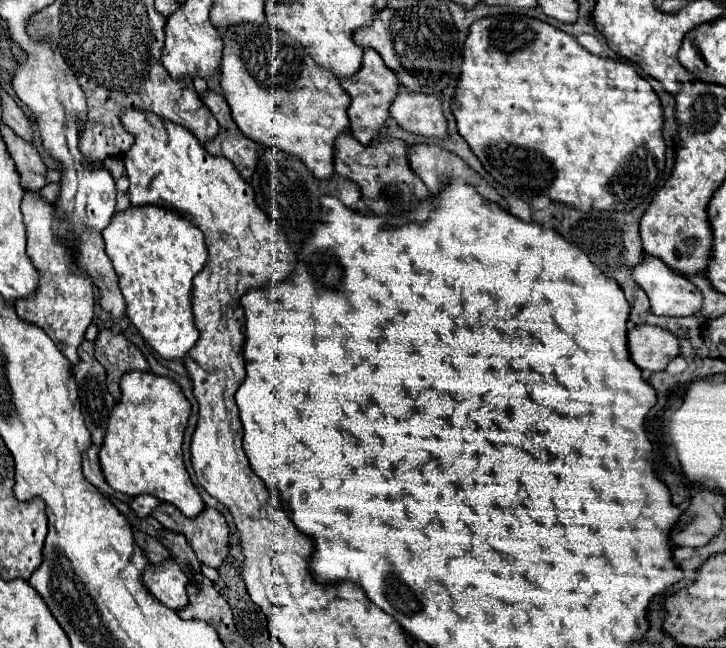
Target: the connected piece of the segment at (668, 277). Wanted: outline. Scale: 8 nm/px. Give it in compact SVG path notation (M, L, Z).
M644 256L644 262L632 270L632 276L636 284L648 294L652 312L656 316L692 316L692 314L698 314L702 308L702 302L704 302L702 292L686 276L674 272L654 256Z

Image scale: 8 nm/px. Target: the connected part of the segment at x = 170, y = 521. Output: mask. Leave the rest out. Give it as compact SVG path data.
M162 502L162 504L154 510L152 516L154 516L166 530L172 530L172 532L176 532L176 534L184 534L186 540L188 540L188 544L192 546L196 558L198 558L202 564L212 566L212 568L220 568L222 562L226 560L226 556L228 556L228 552L230 552L230 542L228 542L228 538L230 538L230 528L228 528L226 518L224 518L218 510L214 510L214 508L204 508L204 512L202 512L198 518L188 518L188 516L182 516L182 512L178 512L178 508L174 508L172 504Z

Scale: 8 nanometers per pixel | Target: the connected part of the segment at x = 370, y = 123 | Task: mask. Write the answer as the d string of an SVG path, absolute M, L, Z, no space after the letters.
M366 48L366 50L364 50L364 60L362 60L360 72L358 72L356 76L352 76L352 78L342 78L340 84L342 84L342 88L344 88L344 90L350 94L350 98L352 98L350 108L348 108L350 132L352 132L352 136L354 136L358 142L362 142L364 146L368 146L368 144L372 144L374 138L380 136L380 130L382 130L382 126L386 124L386 120L388 120L388 116L390 116L388 108L390 108L390 104L392 104L392 98L400 92L398 76L396 76L390 68L386 68L384 60L380 60L380 56L378 56L374 50Z

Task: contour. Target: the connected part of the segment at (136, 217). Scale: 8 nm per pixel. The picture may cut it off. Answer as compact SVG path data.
M146 206L146 208L128 208L126 212L116 214L110 226L102 230L102 236L106 242L106 254L110 256L118 276L120 292L126 300L126 316L130 318L130 322L138 328L142 338L162 358L166 360L184 358L186 352L190 352L190 348L200 338L200 332L192 316L192 280L206 266L208 252L202 232L172 210Z

